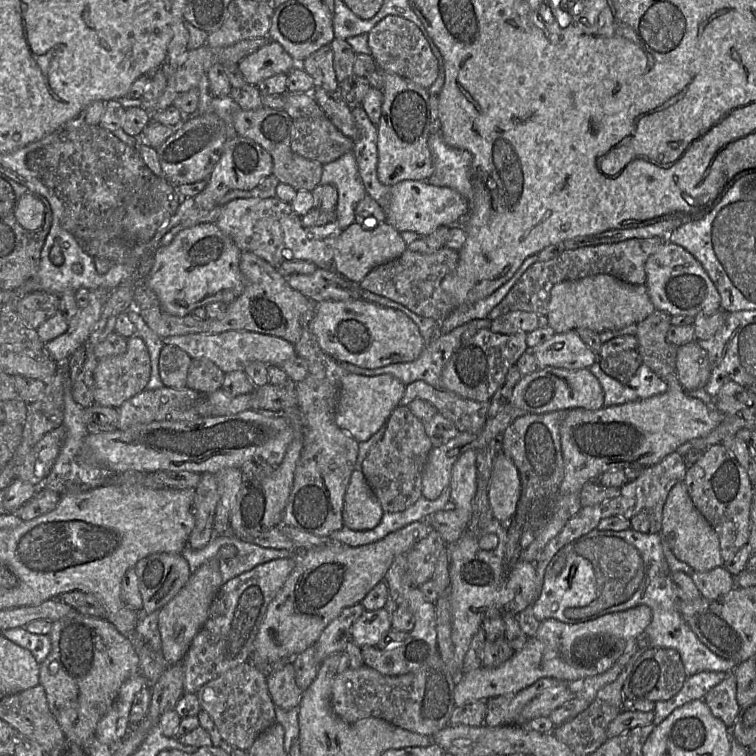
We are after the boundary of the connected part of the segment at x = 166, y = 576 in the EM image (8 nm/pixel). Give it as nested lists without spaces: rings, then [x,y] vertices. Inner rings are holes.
[[[155,553],[134,567],[143,602],[143,612],[151,614],[166,606],[187,584],[192,573],[182,554]]]

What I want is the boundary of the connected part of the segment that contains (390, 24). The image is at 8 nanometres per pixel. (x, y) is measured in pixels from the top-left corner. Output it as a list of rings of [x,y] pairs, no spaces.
[[[388,15],[367,34],[370,55],[377,70],[399,75],[428,89],[437,79],[439,67],[430,45],[416,24],[400,16]]]

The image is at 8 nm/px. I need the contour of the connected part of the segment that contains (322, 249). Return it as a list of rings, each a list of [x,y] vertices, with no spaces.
[[[277,197],[231,200],[221,207],[215,225],[228,235],[241,251],[250,251],[275,268],[284,260],[305,260],[313,262],[319,268],[332,266],[336,242],[342,232],[336,220],[322,226],[304,227],[301,217],[295,213],[290,203]]]

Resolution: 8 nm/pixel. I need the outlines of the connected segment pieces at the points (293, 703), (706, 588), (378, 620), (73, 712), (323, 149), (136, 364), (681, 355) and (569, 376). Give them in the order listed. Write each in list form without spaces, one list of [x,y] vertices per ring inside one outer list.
[[[292,661],[266,676],[268,692],[275,706],[284,710],[298,707],[303,691],[295,682],[295,670]]]
[[[725,567],[703,573],[692,572],[690,576],[700,595],[708,600],[715,600],[736,587],[734,577]]]
[[[389,606],[366,610],[351,627],[351,641],[358,646],[376,646],[391,630]]]
[[[76,610],[54,621],[49,635],[51,650],[40,664],[39,683],[65,738],[83,748],[94,736],[99,720],[111,707],[121,685],[140,674],[139,659],[130,640],[112,623]]]
[[[324,116],[293,120],[290,146],[294,153],[325,165],[352,152],[354,141]]]
[[[134,335],[127,339],[127,350],[123,354],[98,360],[93,372],[94,404],[119,408],[125,401],[146,390],[150,375],[151,364],[148,348],[141,337]]]
[[[697,340],[678,347],[676,373],[686,392],[705,388],[711,376],[711,366],[707,351]]]
[[[546,367],[522,376],[514,386],[509,403],[523,409],[527,414],[545,414],[559,410],[604,408],[604,391],[590,369],[567,370]]]

